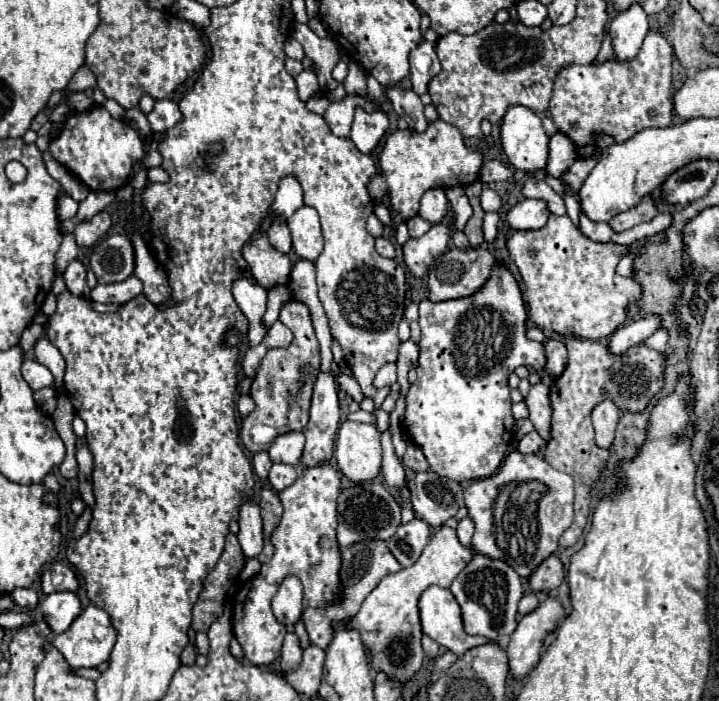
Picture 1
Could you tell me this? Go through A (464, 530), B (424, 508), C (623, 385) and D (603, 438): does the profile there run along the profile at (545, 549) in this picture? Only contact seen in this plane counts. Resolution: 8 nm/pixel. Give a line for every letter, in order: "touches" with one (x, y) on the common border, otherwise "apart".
A: touches (474, 528)
B: touches (462, 496)
C: touches (574, 493)
D: apart

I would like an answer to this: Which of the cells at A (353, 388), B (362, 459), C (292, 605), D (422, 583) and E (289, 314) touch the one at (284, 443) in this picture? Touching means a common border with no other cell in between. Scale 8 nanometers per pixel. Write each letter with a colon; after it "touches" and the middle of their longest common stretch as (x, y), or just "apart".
A: apart
B: apart
C: apart
D: apart
E: touches (283, 434)

